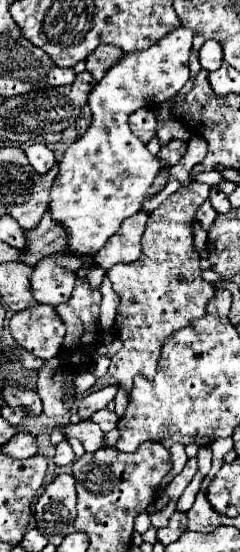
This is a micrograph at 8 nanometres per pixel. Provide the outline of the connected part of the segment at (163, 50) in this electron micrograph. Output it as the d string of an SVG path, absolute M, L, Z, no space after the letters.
M177 26L151 48L123 54L121 60L117 60L117 64L113 64L103 80L89 92L93 124L67 148L59 162L57 180L51 188L53 218L65 226L69 234L69 246L65 250L71 254L97 254L119 230L123 220L139 212L149 186L161 170L161 164L147 146L129 132L127 118L131 112L151 106L157 100L165 102L181 90L181 86L189 80L187 60L191 40L193 30Z

